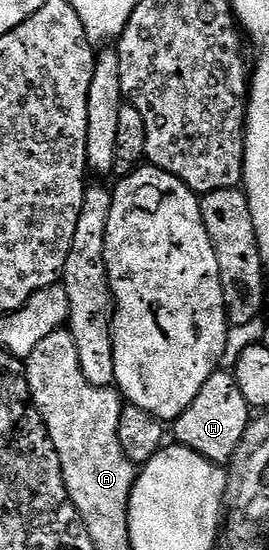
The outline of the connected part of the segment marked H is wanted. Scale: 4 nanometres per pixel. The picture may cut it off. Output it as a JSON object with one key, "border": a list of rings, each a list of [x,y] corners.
{"border":[[[225,371],[213,372],[195,402],[171,424],[172,435],[173,432],[177,435],[176,443],[182,449],[195,452],[200,459],[209,460],[218,466],[228,465],[232,461],[251,423],[251,409],[247,398],[243,396],[243,390],[237,385],[236,375],[232,371]]]}

